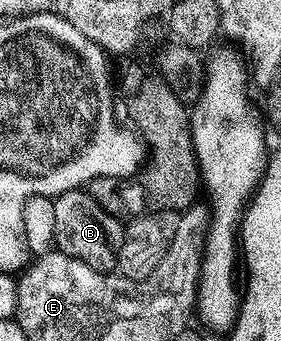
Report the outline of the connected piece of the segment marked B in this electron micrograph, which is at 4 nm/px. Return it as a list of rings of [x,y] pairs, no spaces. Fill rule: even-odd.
[[[88,190],[65,191],[53,199],[55,205],[54,240],[56,250],[75,257],[91,269],[113,273],[117,271],[117,257],[121,254],[121,241],[125,227],[116,215],[107,213],[99,201],[89,196]]]

